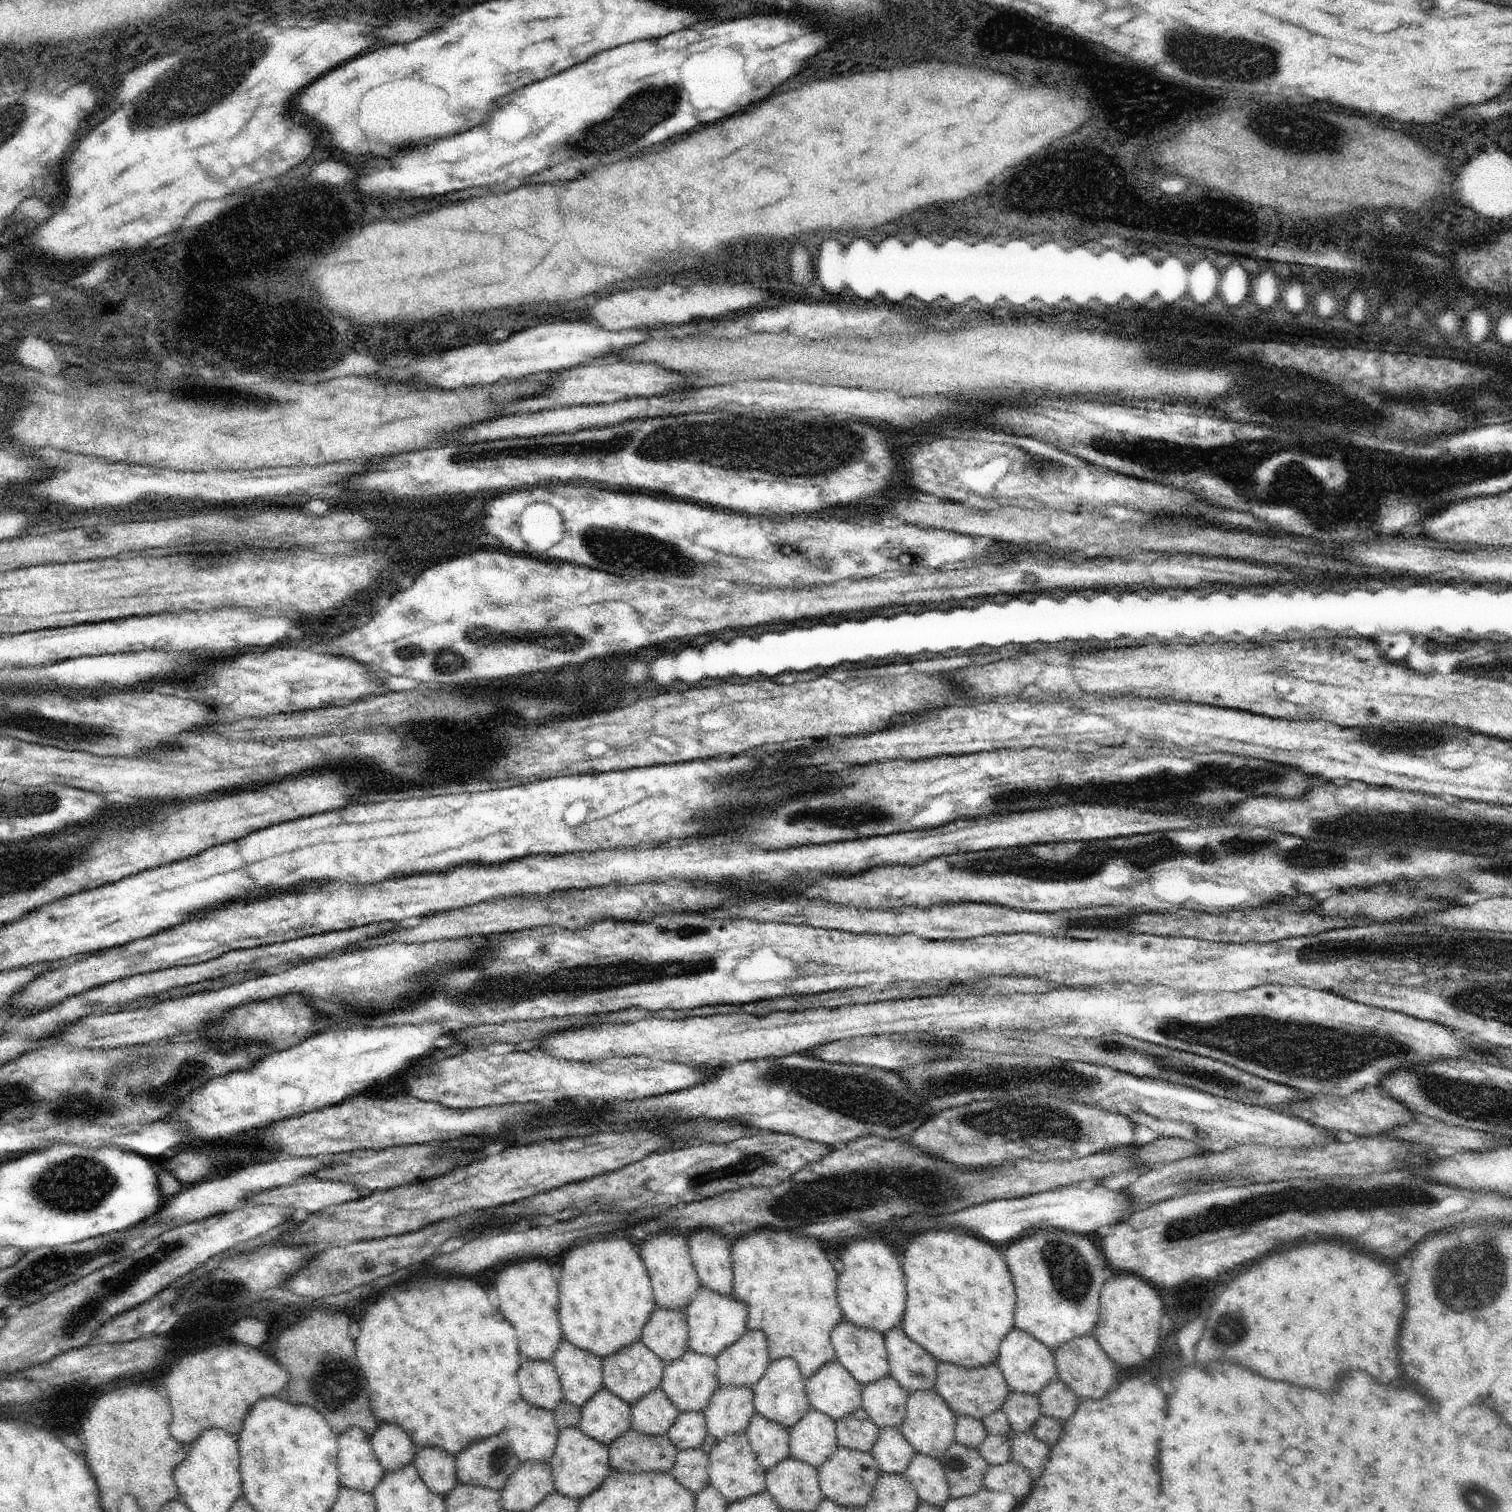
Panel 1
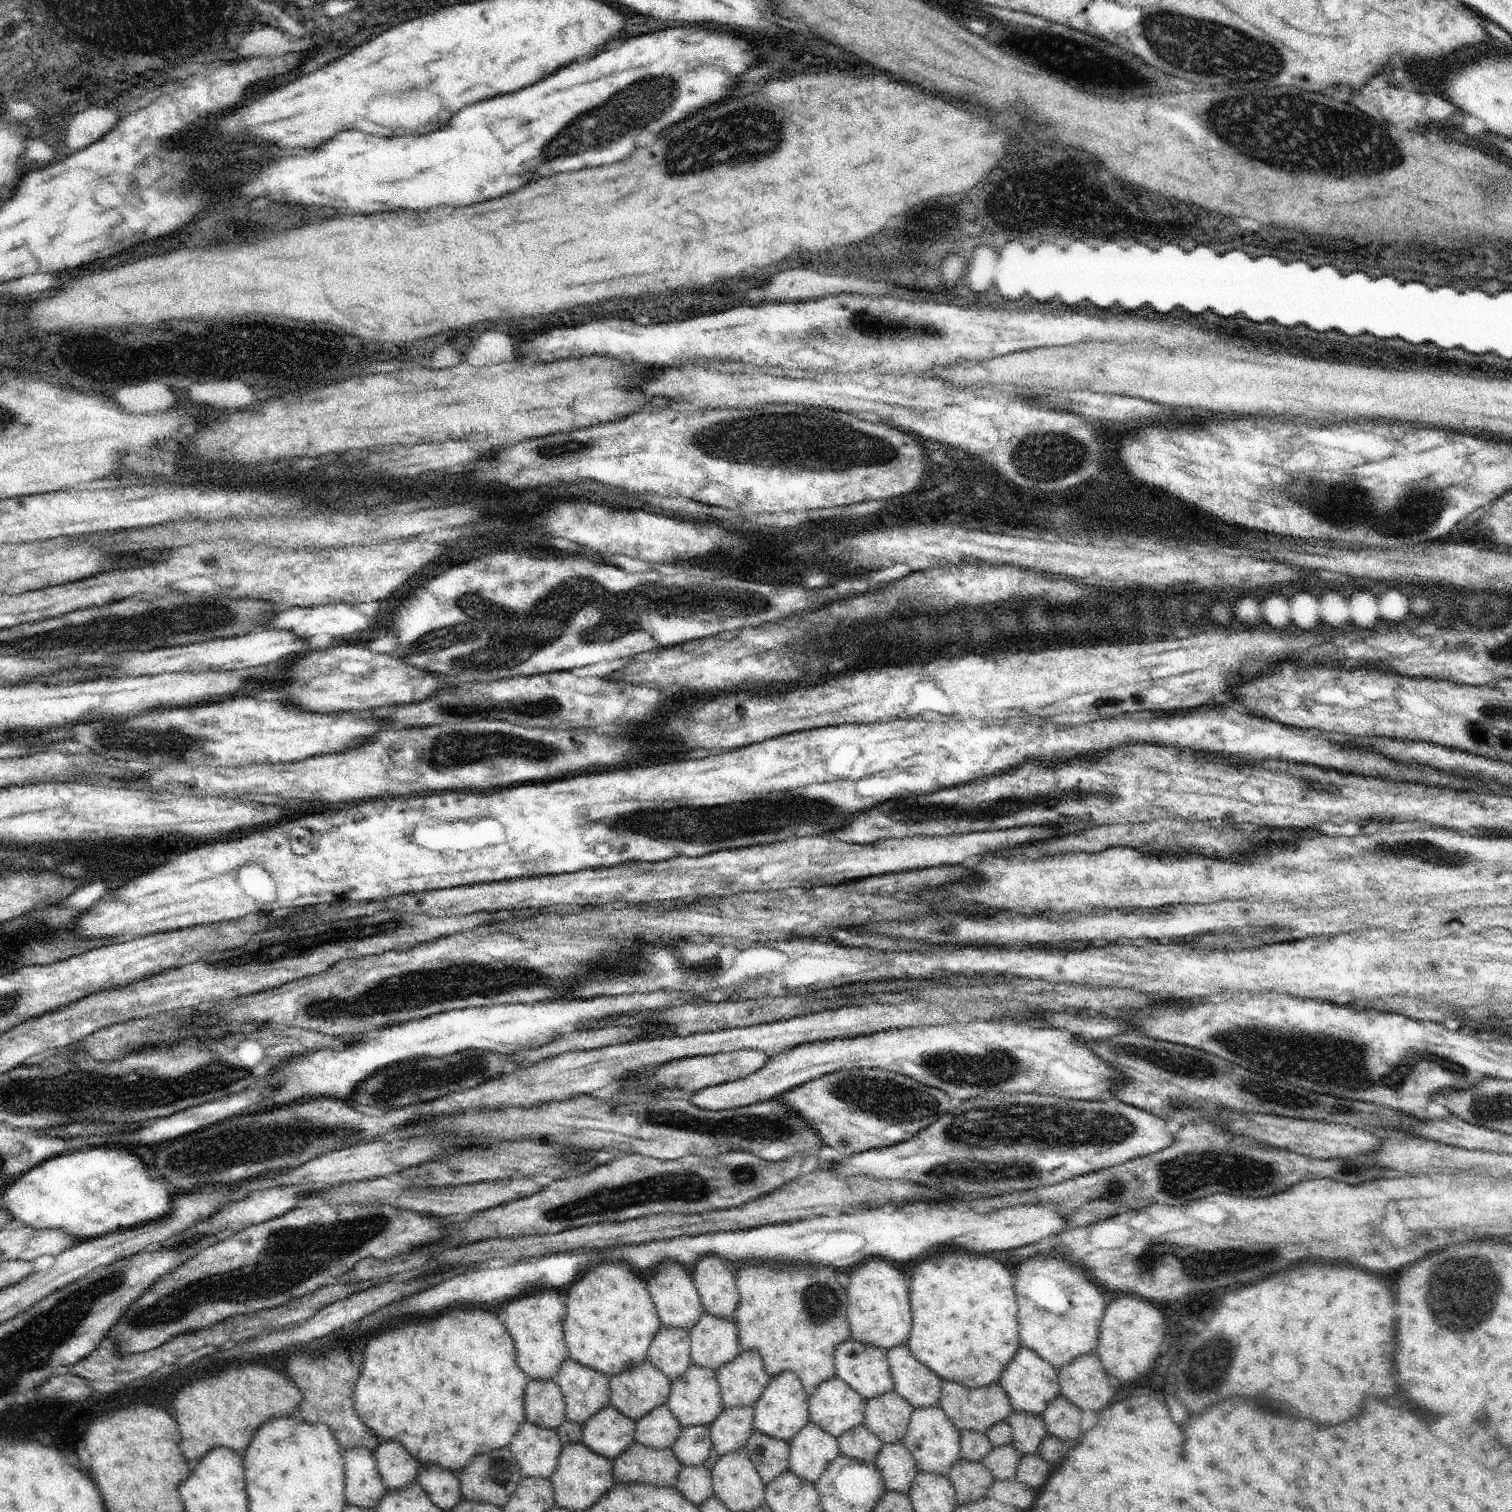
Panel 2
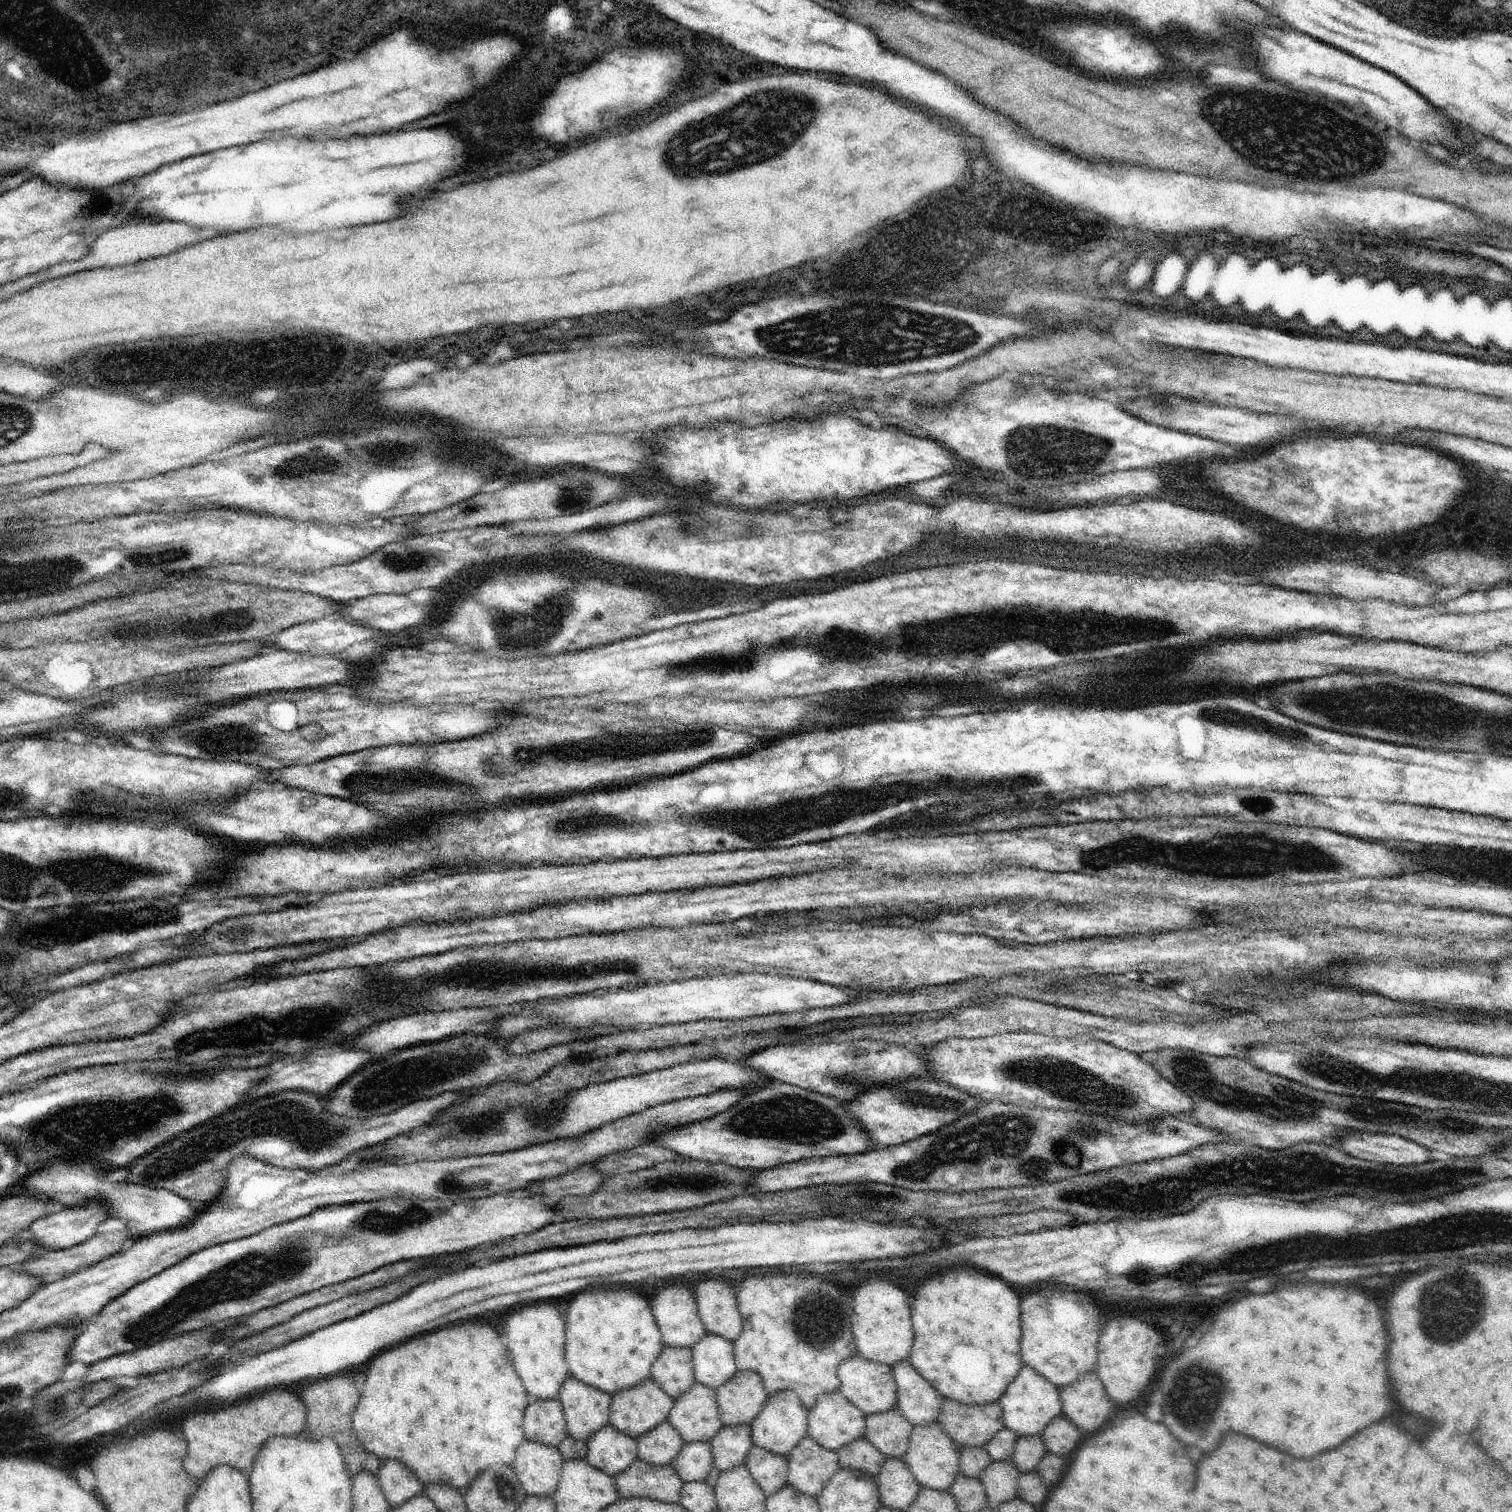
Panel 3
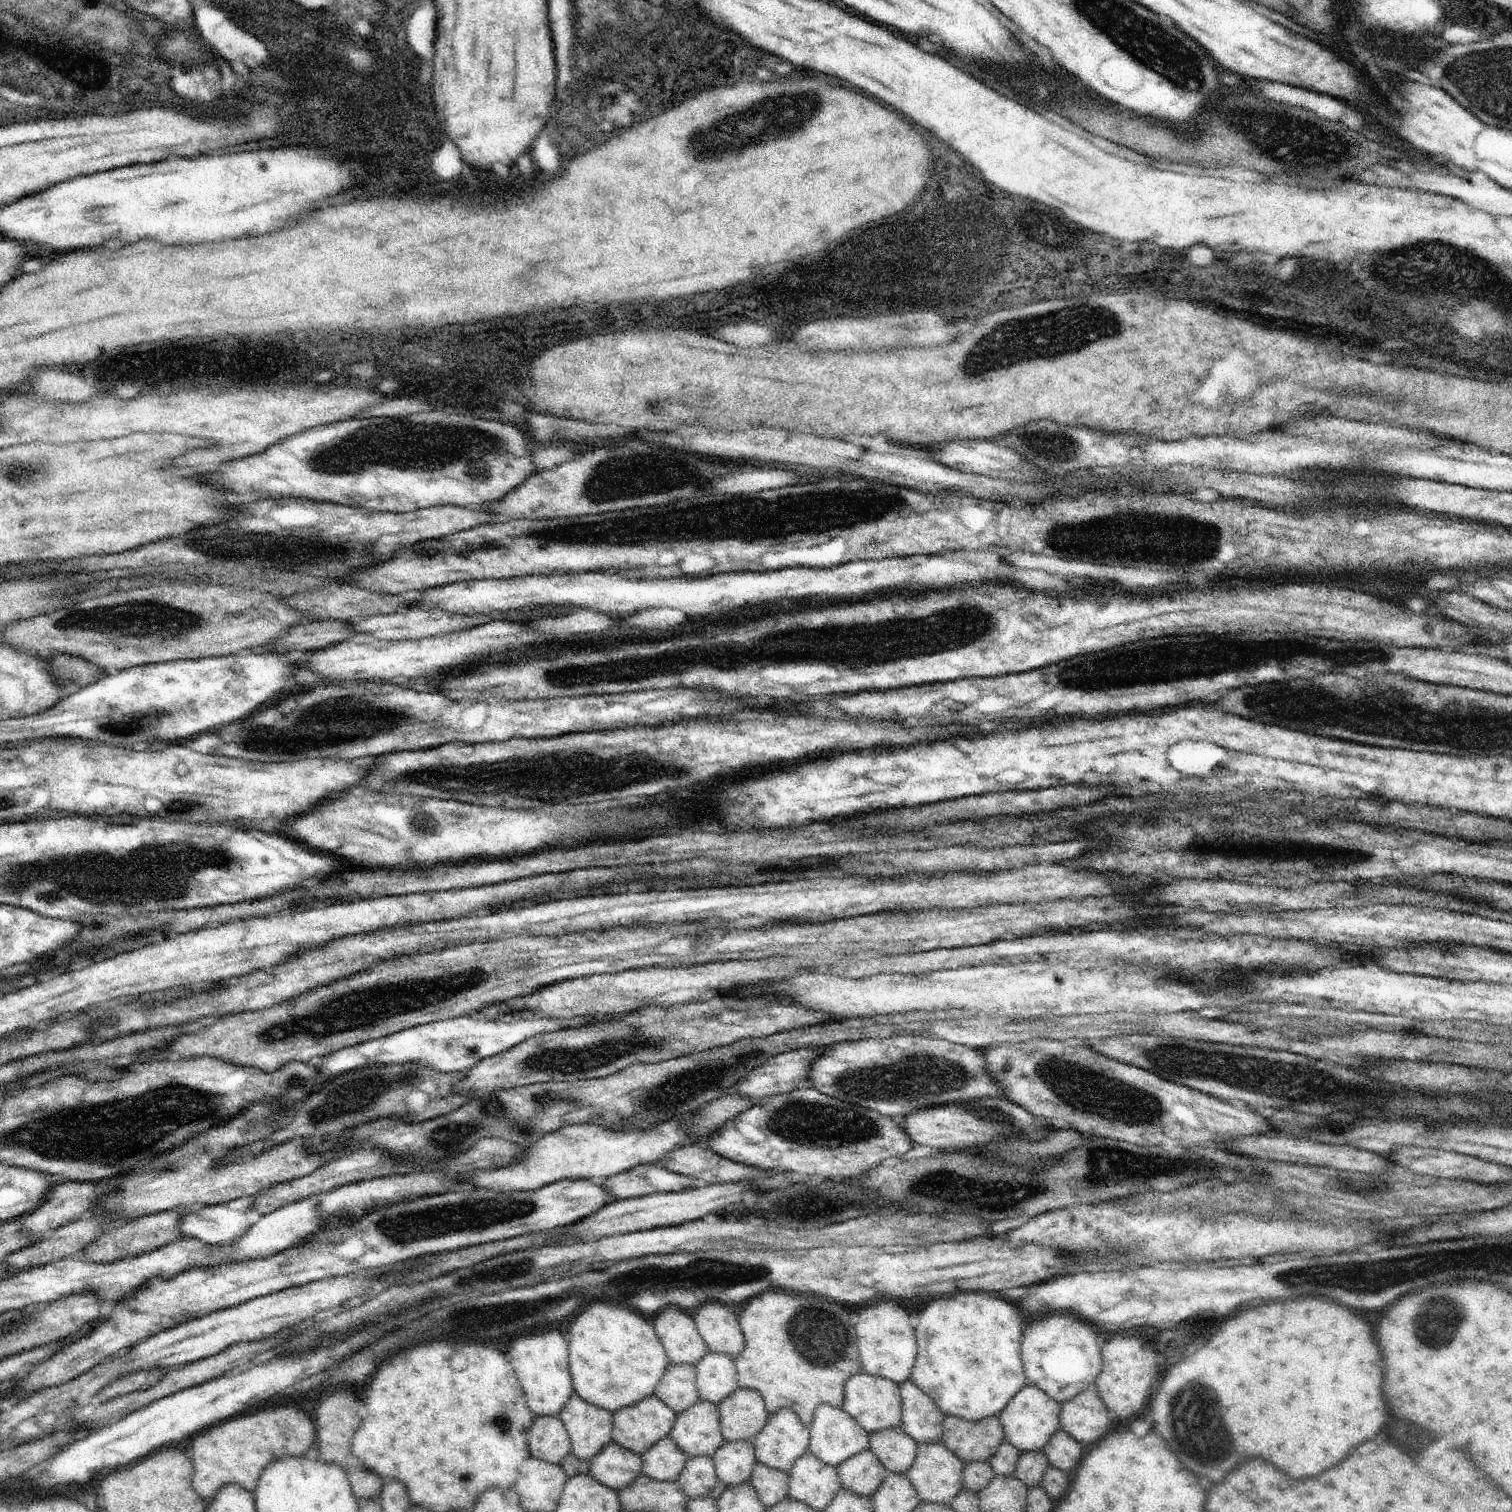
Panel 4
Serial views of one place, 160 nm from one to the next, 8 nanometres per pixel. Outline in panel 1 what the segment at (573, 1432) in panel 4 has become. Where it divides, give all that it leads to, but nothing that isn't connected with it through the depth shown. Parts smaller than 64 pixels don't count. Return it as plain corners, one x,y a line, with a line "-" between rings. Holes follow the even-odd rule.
562,1339
551,1360
560,1378
563,1399
578,1408
605,1386
603,1360

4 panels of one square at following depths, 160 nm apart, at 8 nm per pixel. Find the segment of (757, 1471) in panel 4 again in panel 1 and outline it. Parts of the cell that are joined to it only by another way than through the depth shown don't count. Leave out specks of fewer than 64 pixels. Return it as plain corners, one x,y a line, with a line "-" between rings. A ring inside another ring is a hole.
754,1414
746,1430
752,1452
767,1472
789,1457
789,1430
776,1422

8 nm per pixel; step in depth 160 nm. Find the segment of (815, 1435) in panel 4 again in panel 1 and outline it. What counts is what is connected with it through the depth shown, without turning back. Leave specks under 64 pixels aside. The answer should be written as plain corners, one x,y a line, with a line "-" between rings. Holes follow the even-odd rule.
834,1361
820,1366
810,1380
805,1380
805,1392
811,1409
838,1422
861,1407
863,1386
840,1362

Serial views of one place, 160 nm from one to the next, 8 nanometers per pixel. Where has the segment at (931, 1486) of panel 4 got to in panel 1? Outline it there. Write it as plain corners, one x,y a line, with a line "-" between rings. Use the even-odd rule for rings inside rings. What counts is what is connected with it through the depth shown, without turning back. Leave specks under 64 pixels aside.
919,1390
909,1396
906,1416
899,1430
903,1438
914,1448
916,1454
924,1454
924,1456
940,1461
944,1450
948,1450
952,1444
956,1443
956,1420
954,1412
940,1398
940,1394
935,1393
935,1390

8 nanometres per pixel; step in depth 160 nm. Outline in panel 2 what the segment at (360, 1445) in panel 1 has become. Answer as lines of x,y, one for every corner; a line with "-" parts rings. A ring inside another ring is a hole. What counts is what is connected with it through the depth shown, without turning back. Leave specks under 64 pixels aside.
366,1447
344,1450
345,1497
351,1505
374,1509
388,1490
377,1469
377,1460

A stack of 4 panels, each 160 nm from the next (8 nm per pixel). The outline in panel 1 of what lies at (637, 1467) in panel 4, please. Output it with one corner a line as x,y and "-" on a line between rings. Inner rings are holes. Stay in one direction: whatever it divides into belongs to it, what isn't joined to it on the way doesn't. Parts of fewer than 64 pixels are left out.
605,1387
584,1404
581,1414
580,1430
606,1446
632,1429
630,1404

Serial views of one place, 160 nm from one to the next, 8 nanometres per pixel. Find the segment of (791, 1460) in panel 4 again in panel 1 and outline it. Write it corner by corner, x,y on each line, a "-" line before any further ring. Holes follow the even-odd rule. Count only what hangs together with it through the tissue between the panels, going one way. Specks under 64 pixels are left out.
782,1358
782,1360
771,1362
764,1376
760,1378
760,1382
752,1390
755,1413
764,1416
770,1422
780,1424
786,1430
796,1426
796,1422
811,1410
805,1392
805,1380
794,1358

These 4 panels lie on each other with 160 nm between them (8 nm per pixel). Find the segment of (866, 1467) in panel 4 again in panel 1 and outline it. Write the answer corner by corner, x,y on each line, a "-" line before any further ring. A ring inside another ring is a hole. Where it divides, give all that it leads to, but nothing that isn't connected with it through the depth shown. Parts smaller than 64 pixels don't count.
860,1407
846,1418
835,1422
835,1432
839,1446
856,1452
870,1452
881,1430
872,1424
868,1414

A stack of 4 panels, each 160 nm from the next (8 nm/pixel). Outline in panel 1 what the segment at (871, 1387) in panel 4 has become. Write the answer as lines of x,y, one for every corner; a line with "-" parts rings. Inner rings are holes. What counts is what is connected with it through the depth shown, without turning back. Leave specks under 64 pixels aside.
843,1320
832,1330
832,1346
836,1354
836,1361
840,1362
856,1382
864,1386
870,1382
876,1382
890,1373
889,1357
885,1344
885,1334
868,1328
858,1328
852,1322

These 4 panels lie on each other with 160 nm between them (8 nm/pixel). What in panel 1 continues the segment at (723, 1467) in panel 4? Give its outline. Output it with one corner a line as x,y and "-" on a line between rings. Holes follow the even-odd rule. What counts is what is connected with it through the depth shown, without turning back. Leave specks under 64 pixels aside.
719,1386
703,1414
707,1430
701,1450
708,1455
714,1444
722,1438
746,1433
755,1414
753,1390
748,1386

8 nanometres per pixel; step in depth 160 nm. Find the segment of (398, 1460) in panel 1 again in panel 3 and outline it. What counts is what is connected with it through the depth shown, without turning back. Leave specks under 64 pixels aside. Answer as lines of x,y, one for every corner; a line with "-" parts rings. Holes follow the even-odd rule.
382,1460
376,1472
384,1496
392,1507
402,1506
413,1496
421,1494
423,1482
403,1462

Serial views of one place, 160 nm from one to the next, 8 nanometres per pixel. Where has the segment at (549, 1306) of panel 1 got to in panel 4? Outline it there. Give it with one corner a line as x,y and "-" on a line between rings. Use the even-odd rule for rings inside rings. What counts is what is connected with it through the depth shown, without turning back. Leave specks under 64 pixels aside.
546,1329
541,1333
528,1334
526,1338
518,1338
514,1342
514,1348
510,1348
514,1372
518,1376
520,1388
524,1392
524,1398
528,1402
528,1408
535,1416
548,1416
560,1414
562,1408
574,1388
569,1371
569,1344
558,1329

